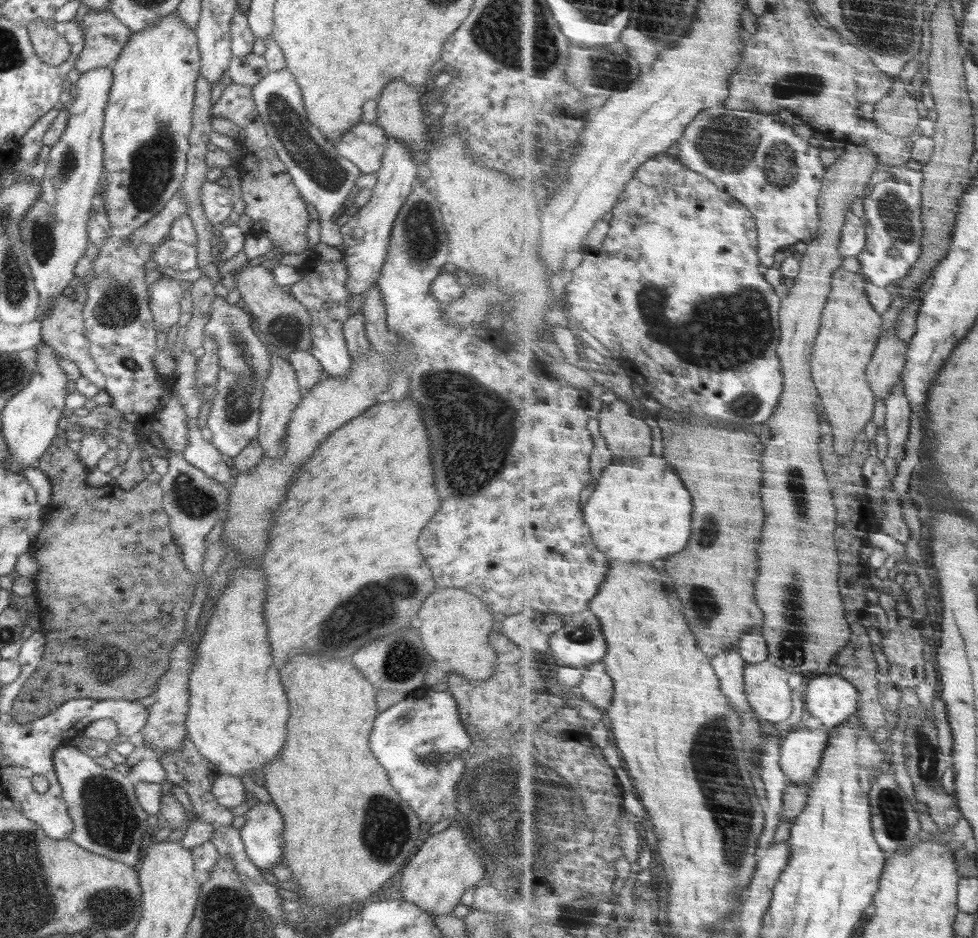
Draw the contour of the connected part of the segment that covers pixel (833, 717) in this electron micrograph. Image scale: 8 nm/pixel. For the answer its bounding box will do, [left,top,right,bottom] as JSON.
[804,674,861,729]

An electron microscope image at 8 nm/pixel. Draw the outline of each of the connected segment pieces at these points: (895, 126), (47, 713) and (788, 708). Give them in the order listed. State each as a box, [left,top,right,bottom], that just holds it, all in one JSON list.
[[873,88,925,138],[12,435,204,726],[746,660,794,724]]

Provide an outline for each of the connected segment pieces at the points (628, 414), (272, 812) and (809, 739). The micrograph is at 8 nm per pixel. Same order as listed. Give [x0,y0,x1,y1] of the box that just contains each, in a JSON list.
[[599,399,654,459],[240,801,285,871],[781,727,832,783]]

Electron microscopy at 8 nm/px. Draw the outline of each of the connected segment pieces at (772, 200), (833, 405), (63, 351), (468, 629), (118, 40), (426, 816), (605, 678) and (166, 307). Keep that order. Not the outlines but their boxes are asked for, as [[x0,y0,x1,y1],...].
[[678,106,826,268],[813,267,884,457],[41,295,105,391],[414,587,498,681],[74,9,134,73],[370,687,471,827],[579,660,616,708],[149,275,183,332]]

